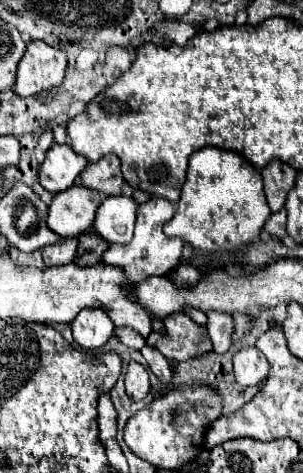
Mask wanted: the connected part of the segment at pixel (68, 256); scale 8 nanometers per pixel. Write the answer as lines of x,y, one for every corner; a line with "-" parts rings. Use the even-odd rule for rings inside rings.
65,239
63,243
47,245
47,247
43,249
45,267
55,267
55,265
73,263
75,253
77,253
77,247
79,247
79,241
77,241
77,239

